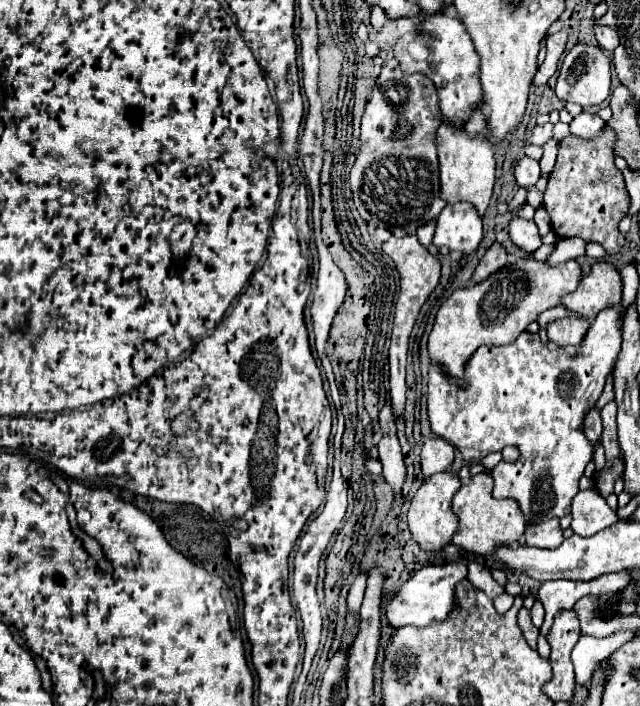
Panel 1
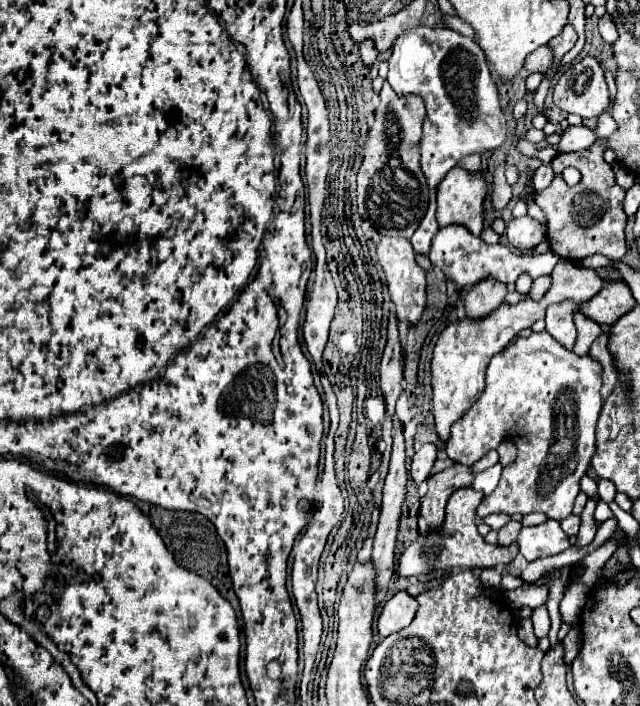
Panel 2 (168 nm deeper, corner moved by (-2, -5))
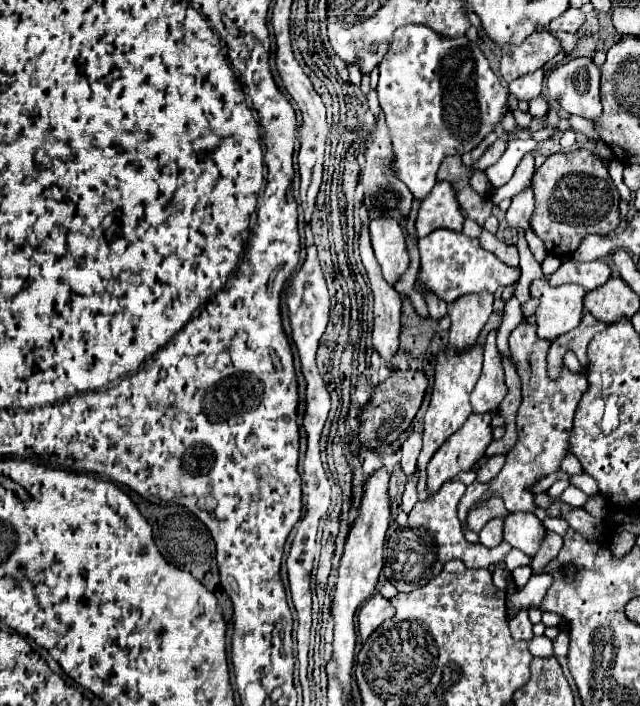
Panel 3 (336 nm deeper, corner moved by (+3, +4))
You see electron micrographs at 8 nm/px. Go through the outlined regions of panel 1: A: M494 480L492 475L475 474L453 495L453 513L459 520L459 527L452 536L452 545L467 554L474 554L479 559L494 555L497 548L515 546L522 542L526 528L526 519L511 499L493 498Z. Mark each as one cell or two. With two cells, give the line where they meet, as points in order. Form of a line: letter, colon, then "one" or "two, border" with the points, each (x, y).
A: one

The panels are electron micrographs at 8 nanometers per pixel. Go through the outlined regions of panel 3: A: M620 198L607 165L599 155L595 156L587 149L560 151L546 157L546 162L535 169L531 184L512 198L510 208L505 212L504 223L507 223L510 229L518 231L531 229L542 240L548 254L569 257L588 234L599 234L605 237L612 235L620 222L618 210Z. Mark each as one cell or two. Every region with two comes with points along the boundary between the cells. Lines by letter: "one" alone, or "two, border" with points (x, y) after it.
A: two, border (531, 182), (534, 207), (529, 219), (530, 228)

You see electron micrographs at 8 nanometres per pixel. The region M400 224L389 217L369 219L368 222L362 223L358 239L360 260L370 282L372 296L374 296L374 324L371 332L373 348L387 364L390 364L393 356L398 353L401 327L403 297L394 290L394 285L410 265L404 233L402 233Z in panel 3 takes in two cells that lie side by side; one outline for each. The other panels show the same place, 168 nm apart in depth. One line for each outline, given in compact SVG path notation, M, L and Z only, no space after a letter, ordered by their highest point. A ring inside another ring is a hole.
M389 217L368 220L369 236L382 277L394 287L410 265L404 233L395 219Z
M368 222L362 223L362 227L359 231L360 238L358 239L358 248L360 260L364 267L365 275L370 282L372 296L374 296L373 305L373 329L371 332L373 348L377 350L379 356L386 361L387 364L392 362L393 356L398 353L399 349L399 337L400 337L400 319L403 297L394 290L395 288L388 284L382 277L380 265L377 263L373 248L371 246L371 239L369 236Z

